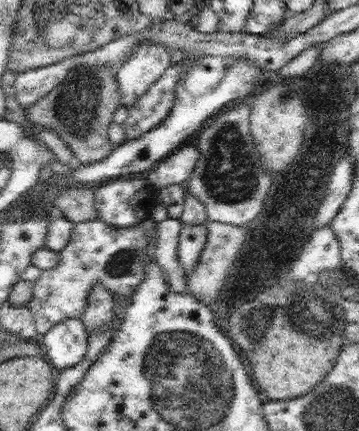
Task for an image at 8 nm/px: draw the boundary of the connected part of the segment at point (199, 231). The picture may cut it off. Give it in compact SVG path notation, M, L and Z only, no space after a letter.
M207 223L197 225L182 224L178 243L179 262L189 275L199 264L199 258L206 244Z

